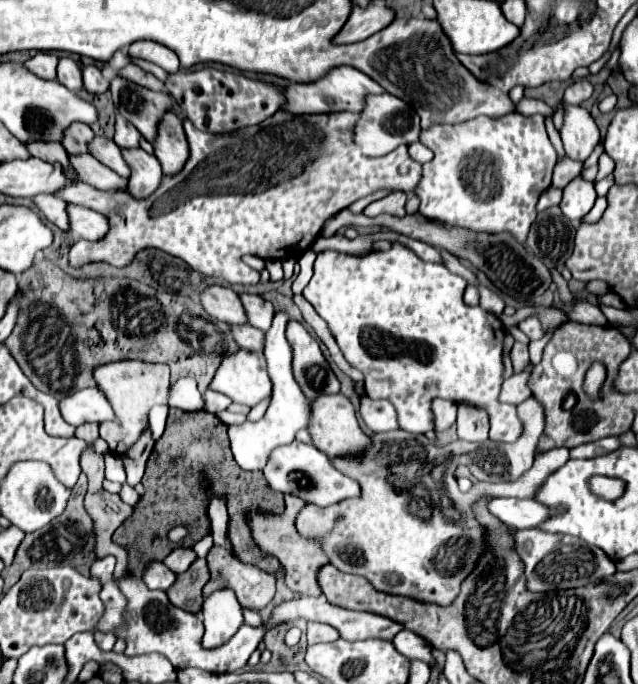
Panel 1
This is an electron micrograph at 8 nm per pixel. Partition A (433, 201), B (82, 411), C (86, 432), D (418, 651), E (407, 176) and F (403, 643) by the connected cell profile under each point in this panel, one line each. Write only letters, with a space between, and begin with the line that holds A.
A
B
C
D F
E

